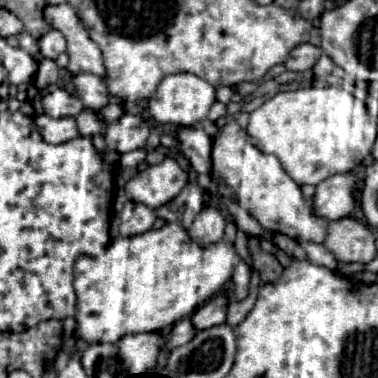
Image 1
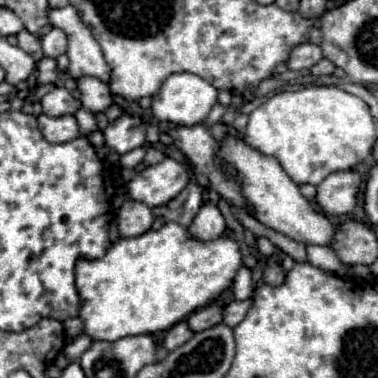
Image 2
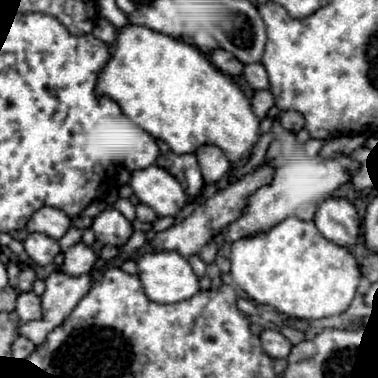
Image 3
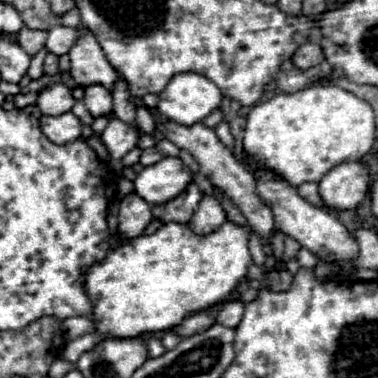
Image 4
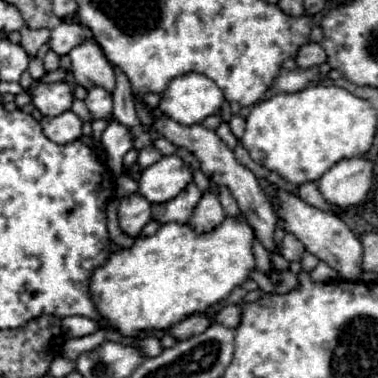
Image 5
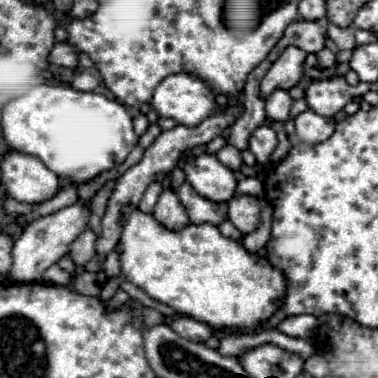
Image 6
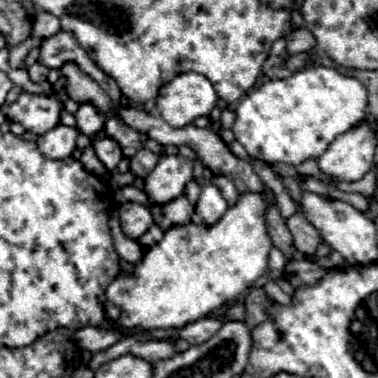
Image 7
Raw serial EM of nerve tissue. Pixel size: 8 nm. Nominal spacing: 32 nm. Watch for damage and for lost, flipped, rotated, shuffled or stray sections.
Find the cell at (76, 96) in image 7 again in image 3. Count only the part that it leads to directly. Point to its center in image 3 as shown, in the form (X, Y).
(62, 292)

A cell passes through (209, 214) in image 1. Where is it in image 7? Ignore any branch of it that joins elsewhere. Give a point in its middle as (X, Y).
(212, 208)

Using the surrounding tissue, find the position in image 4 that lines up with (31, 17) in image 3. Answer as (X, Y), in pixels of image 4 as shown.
(0, 325)

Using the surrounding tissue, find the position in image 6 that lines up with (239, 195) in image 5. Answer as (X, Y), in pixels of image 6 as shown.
(138, 195)

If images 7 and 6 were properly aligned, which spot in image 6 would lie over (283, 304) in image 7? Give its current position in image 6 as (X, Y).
(109, 314)

